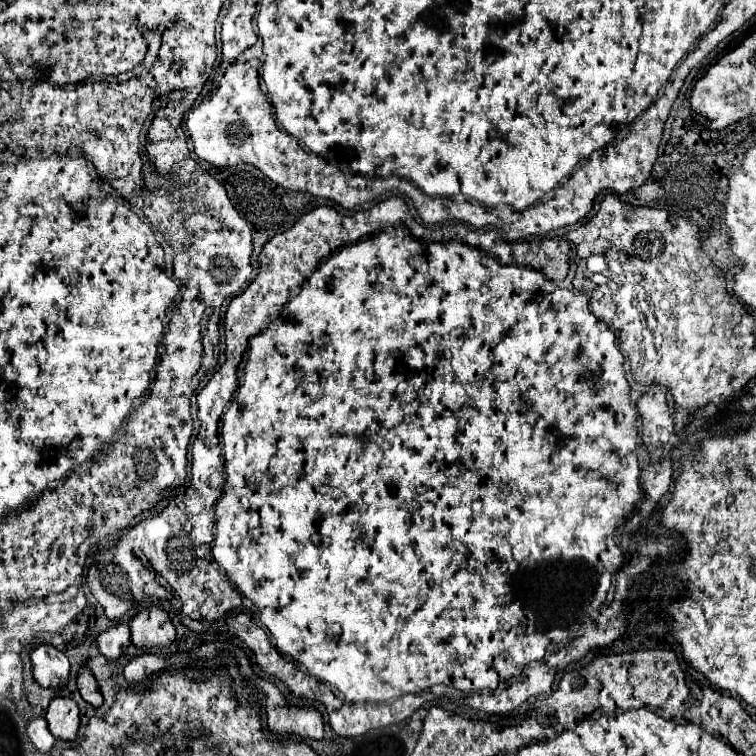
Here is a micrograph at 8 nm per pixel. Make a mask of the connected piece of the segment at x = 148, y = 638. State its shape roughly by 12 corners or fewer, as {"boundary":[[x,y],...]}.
{"boundary":[[160,606],[130,622],[136,648],[164,648],[176,640]]}

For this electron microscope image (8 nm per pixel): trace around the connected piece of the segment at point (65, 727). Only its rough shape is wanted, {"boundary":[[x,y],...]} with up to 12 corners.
{"boundary":[[56,696],[46,712],[50,732],[74,740],[80,724],[72,698]]}

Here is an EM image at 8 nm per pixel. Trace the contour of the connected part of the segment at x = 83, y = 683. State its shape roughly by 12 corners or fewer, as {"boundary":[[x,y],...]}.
{"boundary":[[88,666],[78,672],[78,690],[90,706],[102,706],[98,682]]}

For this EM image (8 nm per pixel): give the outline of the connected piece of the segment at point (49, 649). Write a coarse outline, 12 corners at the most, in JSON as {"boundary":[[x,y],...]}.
{"boundary":[[50,644],[30,652],[34,680],[66,686],[70,662]]}

